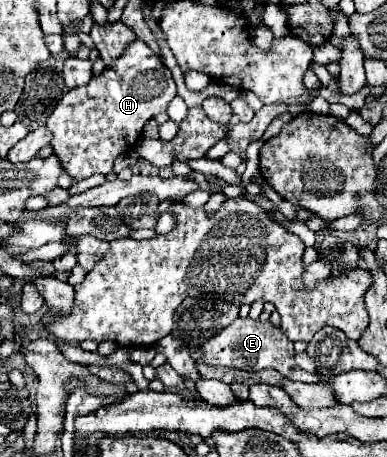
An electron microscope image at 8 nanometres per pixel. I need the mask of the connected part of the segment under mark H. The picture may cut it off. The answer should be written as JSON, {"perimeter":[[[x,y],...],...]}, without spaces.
{"perimeter":[[[135,38],[113,64],[107,64],[87,86],[69,90],[49,114],[45,126],[53,134],[51,144],[63,170],[75,180],[85,180],[93,174],[109,174],[119,154],[135,150],[145,122],[165,112],[175,96],[177,86],[171,72],[143,40]]]}

